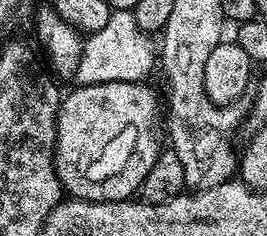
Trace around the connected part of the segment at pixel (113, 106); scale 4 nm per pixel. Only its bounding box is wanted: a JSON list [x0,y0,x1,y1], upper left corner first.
[54,82,160,203]

